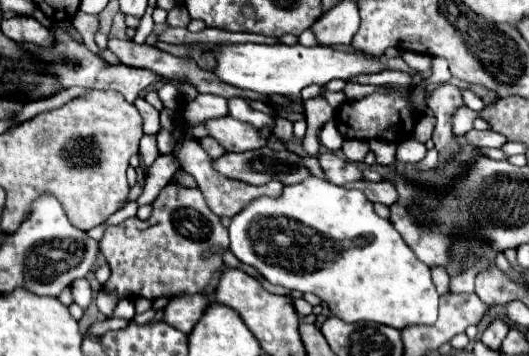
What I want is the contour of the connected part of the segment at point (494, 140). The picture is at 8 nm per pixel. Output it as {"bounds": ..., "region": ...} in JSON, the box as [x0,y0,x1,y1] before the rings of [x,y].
{"bounds":[464,129,506,147],"region":[[[472,129],[464,137],[468,139],[468,143],[472,143],[476,147],[502,147],[506,143],[506,137],[496,133],[496,131],[492,131],[492,129],[486,129],[486,131]]]}

